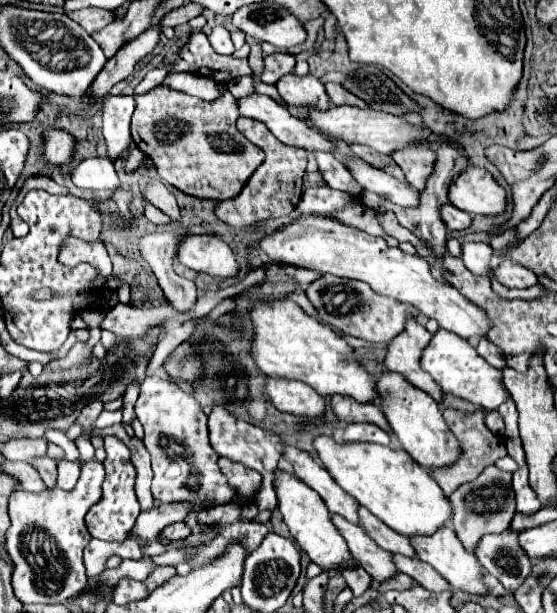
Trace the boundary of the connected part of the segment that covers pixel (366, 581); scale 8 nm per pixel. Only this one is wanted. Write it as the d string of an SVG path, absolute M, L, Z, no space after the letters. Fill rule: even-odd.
M355 565L355 567L347 567L347 569L339 569L339 571L341 571L343 579L347 581L347 585L353 589L353 595L355 595L355 597L361 595L361 593L371 585L369 575L367 575L359 565Z

